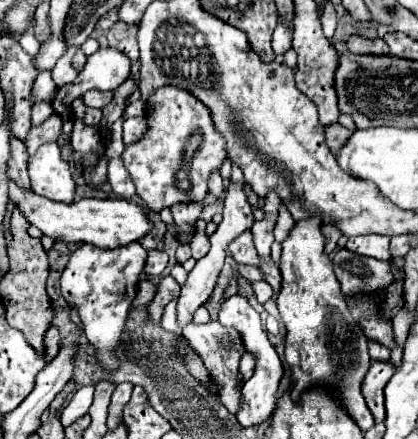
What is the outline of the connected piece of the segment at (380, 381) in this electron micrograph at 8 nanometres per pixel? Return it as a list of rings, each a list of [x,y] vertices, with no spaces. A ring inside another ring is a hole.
[[[373,361],[369,373],[365,375],[365,381],[361,385],[363,397],[367,401],[367,407],[371,409],[377,423],[385,421],[385,401],[383,401],[383,389],[387,381],[391,379],[391,373],[395,373],[395,367],[391,363]]]

